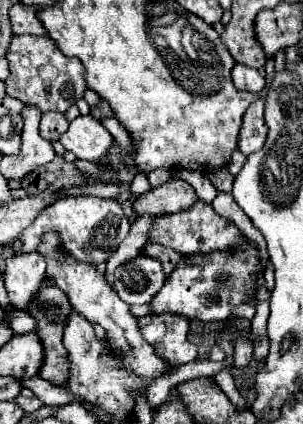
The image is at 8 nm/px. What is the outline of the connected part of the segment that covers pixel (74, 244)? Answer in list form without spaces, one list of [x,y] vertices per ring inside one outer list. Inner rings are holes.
[[[94,195],[64,197],[42,209],[36,221],[30,227],[26,227],[26,231],[22,231],[22,235],[18,237],[20,249],[24,253],[36,251],[38,243],[42,243],[42,235],[50,229],[58,233],[60,247],[66,255],[82,263],[98,265],[98,263],[106,263],[108,257],[118,249],[118,245],[128,237],[130,221],[116,199],[102,199]]]

